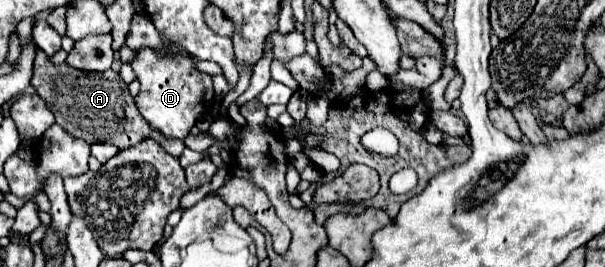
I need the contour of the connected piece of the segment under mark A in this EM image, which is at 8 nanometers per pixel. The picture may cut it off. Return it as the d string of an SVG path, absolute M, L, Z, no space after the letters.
M37 49L35 61L33 61L33 79L31 83L35 85L37 93L45 99L49 109L55 115L55 121L73 137L79 137L87 143L111 143L117 149L129 149L145 139L155 139L157 143L163 145L163 149L171 153L182 154L185 145L182 140L173 137L165 137L163 133L151 129L151 125L145 121L145 117L139 113L135 99L131 97L127 83L115 73L113 69L105 73L87 73L79 71L75 75L75 69L71 67L71 75L61 75L65 73L65 67L51 65L49 57L45 51Z

